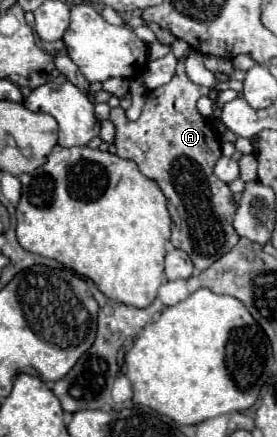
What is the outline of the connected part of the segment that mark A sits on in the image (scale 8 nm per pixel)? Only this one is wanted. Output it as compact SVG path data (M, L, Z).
M179 61L173 79L167 85L149 91L137 121L129 121L121 107L111 109L109 117L117 129L117 155L135 161L139 171L161 187L173 221L171 243L185 251L199 271L207 269L239 241L239 235L231 225L235 215L233 195L227 183L213 175L213 165L221 157L219 135L195 107L197 99L207 93L209 87L195 85L187 77L185 65Z

